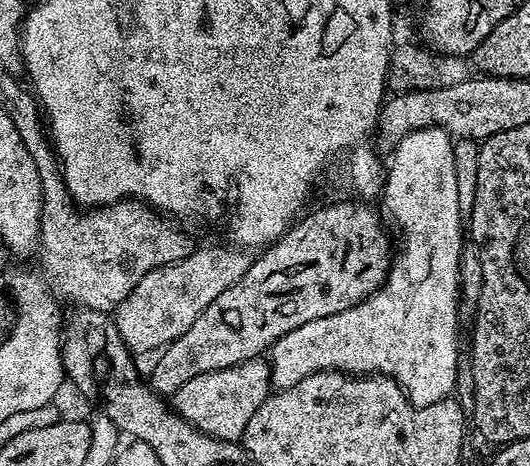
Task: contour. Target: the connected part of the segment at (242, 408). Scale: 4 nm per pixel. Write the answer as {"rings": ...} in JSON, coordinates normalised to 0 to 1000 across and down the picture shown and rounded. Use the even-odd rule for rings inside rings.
{"rings":[[[498,768],[468,770],[442,788],[406,792],[398,800],[375,800],[375,809],[360,809],[345,835],[338,835],[323,852],[325,871],[334,888],[343,891],[362,916],[375,918],[387,933],[419,942],[430,951],[445,951],[466,921],[466,903],[481,895],[481,878],[496,869],[511,845],[511,788]]]}

